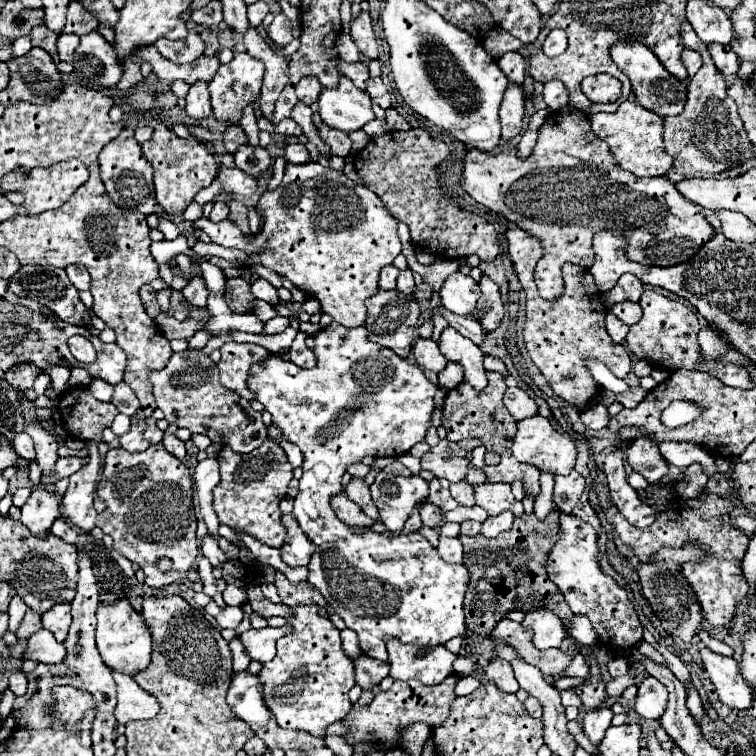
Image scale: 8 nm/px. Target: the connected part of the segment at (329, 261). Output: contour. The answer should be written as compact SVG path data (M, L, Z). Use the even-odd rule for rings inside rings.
M306 162L286 164L282 184L276 190L264 192L260 196L258 210L264 214L264 226L252 240L246 238L230 220L212 224L208 218L198 218L192 226L208 234L214 244L244 250L250 256L250 268L254 266L254 262L260 262L280 276L288 278L296 288L306 292L310 298L316 298L322 306L322 312L330 314L334 322L346 328L362 326L366 320L364 300L378 292L380 270L386 264L392 264L392 260L402 250L396 232L398 220L382 206L382 200L366 186L348 180L342 172L324 168L318 162Z

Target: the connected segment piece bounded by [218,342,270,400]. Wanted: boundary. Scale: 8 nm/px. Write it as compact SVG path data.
M226 342L222 348L222 360L218 362L220 370L220 382L224 388L236 392L240 398L254 400L254 392L248 388L248 376L250 376L250 364L264 362L270 352L258 344L238 344L238 342Z

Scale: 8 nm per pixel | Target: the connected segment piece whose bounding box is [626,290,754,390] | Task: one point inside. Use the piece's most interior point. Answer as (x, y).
(666, 338)

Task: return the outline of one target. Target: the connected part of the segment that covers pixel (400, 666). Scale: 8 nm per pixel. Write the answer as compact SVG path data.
M396 638L388 642L388 664L394 680L420 680L422 684L440 684L450 676L456 654L444 646L402 644Z

